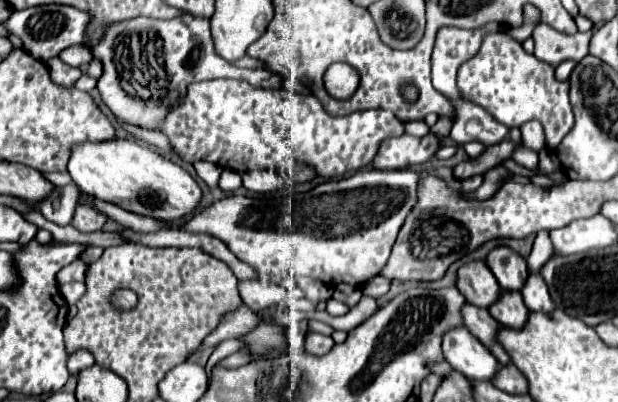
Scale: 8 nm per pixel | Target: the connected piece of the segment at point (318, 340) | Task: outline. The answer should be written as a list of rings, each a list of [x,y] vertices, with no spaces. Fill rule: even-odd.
[[[308,333],[306,337],[306,351],[310,355],[326,355],[334,347],[334,339],[320,335],[320,333]]]

